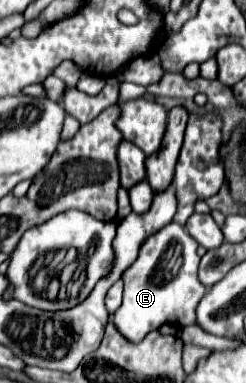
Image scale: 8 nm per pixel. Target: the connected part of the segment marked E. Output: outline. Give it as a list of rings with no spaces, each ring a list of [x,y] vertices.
[[[176,222],[166,224],[144,242],[136,262],[122,276],[124,300],[112,316],[116,330],[124,338],[130,342],[140,342],[148,332],[158,330],[162,324],[172,324],[178,328],[194,324],[196,302],[206,290],[198,280],[200,256],[196,250],[196,240]]]

